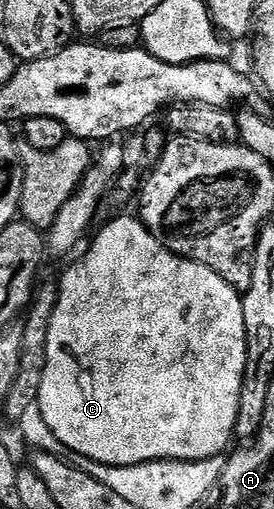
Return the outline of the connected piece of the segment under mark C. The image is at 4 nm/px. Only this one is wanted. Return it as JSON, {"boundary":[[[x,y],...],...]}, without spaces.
{"boundary":[[[119,217],[116,221],[109,222],[96,235],[87,254],[80,261],[73,262],[64,271],[63,278],[58,278],[59,298],[53,311],[53,319],[49,323],[45,371],[37,402],[41,415],[45,415],[45,423],[49,423],[53,435],[57,435],[57,439],[61,439],[65,447],[102,465],[136,465],[146,461],[200,461],[226,454],[227,444],[235,437],[237,407],[241,403],[241,383],[247,362],[242,296],[232,285],[225,283],[225,279],[217,275],[217,271],[171,253],[143,226],[142,221],[131,217]]]}

